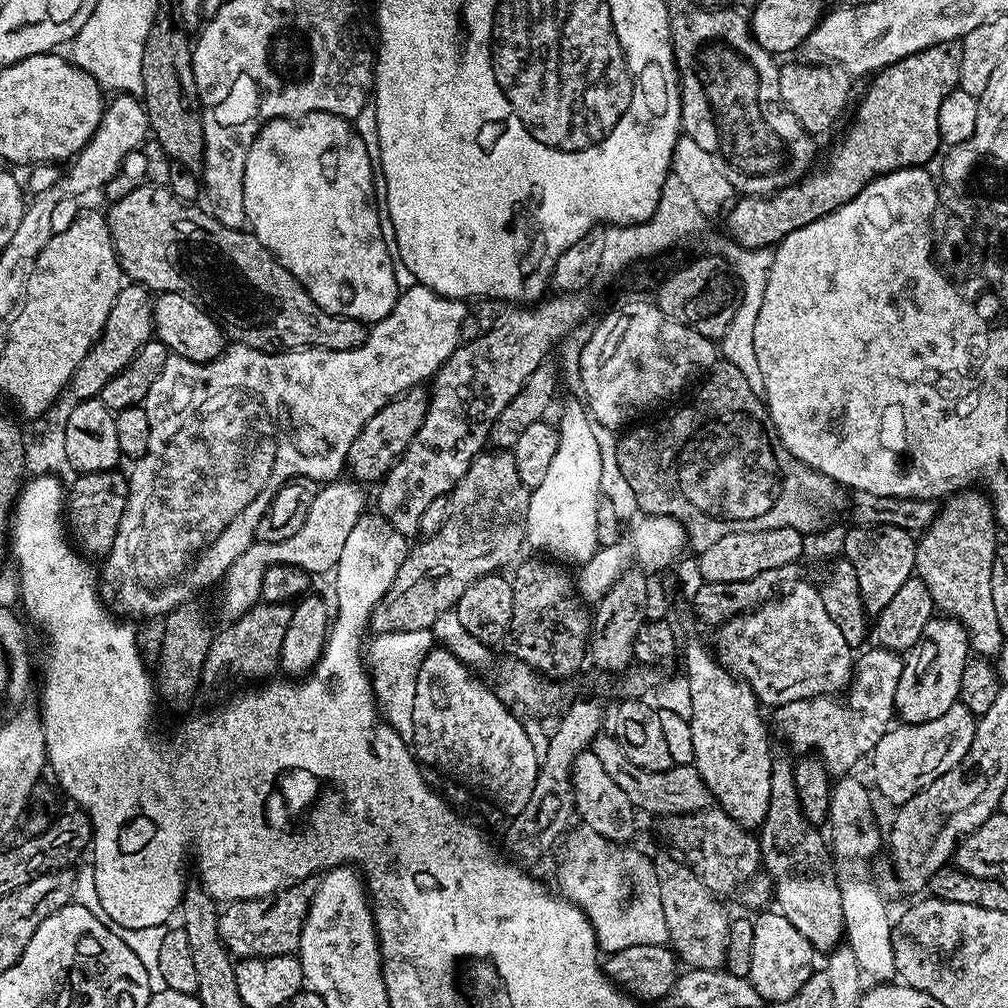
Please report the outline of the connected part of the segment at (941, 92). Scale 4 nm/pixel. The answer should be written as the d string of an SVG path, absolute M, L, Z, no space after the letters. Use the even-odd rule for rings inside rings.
M951 40L950 42L942 42L941 44L935 44L930 46L926 50L921 52L915 52L910 54L906 58L899 60L897 64L891 64L889 68L885 68L871 77L872 85L864 92L864 97L860 100L860 105L856 108L856 113L852 116L852 125L844 132L844 137L836 144L836 149L828 156L828 161L821 166L820 169L817 167L815 170L809 171L808 175L803 180L799 180L796 184L786 186L781 192L773 192L771 196L742 196L739 197L727 211L726 226L729 236L735 243L739 244L744 248L765 248L771 247L784 239L786 234L793 233L794 230L802 230L802 226L810 226L810 222L814 222L818 218L822 218L826 214L830 214L834 210L838 210L838 206L842 206L846 202L850 202L856 197L863 188L866 187L870 181L875 180L877 176L885 176L888 172L897 172L903 168L919 168L927 165L928 159L935 154L939 148L942 148L942 141L940 139L939 128L938 128L938 110L942 104L942 100L946 98L948 94L958 88L960 82L960 71L962 70L962 58L964 57L964 45L961 41Z

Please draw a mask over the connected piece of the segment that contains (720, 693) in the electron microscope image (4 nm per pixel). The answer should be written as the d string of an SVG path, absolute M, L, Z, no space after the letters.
M692 644L685 652L683 649L682 660L683 656L684 664L688 667L686 677L690 686L690 702L693 704L691 717L686 724L687 735L692 737L691 763L695 764L702 782L706 782L709 797L715 803L716 800L720 803L717 804L719 811L724 812L743 828L759 829L770 806L770 774L774 759L774 753L768 746L769 729L766 727L765 717L764 720L760 717L761 705L755 694L748 689L748 685L723 668L709 649L707 652L702 645Z

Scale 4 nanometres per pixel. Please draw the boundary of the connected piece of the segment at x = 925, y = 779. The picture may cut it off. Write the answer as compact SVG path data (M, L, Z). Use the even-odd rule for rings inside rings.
M957 702L950 710L937 714L932 720L901 723L900 728L889 727L878 746L874 746L870 757L872 780L877 790L892 806L902 805L914 798L916 792L942 778L946 770L954 770L954 766L966 758L966 750L970 750L970 742L974 742L976 722L977 717Z

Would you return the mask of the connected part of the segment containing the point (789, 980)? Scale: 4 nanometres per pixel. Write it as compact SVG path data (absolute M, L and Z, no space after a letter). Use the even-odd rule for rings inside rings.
M778 910L768 911L761 911L757 915L761 916L752 920L754 940L750 951L749 974L746 979L754 986L761 1001L773 1000L774 1003L780 1004L783 1000L784 1003L792 1001L798 994L798 990L802 990L802 982L806 982L806 978L812 976L814 971L812 959L817 959L818 953L810 942L806 942L806 938L802 938L802 934L798 934L798 930L794 930L794 926L790 926L790 922L786 922L783 914Z

